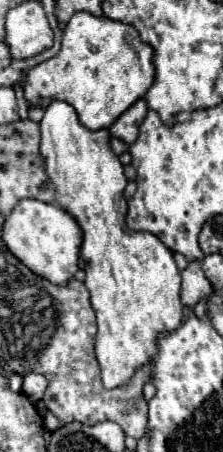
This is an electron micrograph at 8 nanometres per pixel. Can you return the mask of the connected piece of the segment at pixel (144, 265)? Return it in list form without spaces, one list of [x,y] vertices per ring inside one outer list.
[[[54,100],[40,122],[42,144],[40,152],[46,158],[46,174],[56,186],[56,202],[78,222],[82,230],[80,256],[86,262],[86,288],[90,290],[92,308],[98,318],[96,334],[96,358],[100,364],[102,384],[106,390],[128,384],[138,368],[146,366],[158,352],[158,336],[162,332],[174,332],[182,324],[182,302],[180,302],[180,270],[174,262],[172,252],[148,232],[134,232],[126,228],[126,176],[118,156],[110,150],[108,130],[88,130],[80,124],[76,110]]]

